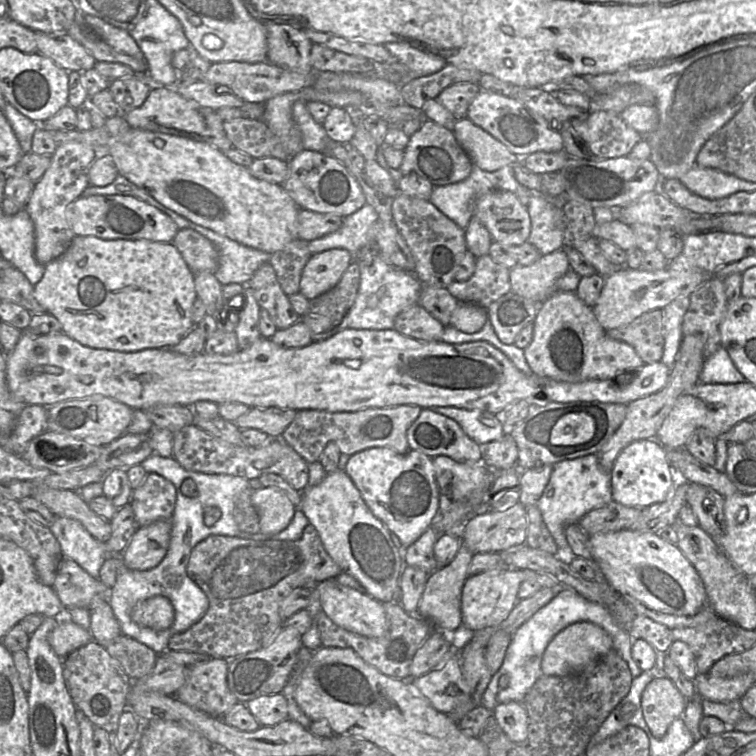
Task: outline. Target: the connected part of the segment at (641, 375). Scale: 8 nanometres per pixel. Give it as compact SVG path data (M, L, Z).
M346 328L323 341L313 341L299 348L281 347L262 336L245 349L228 355L181 354L171 348L148 348L134 352L96 349L82 345L64 333L38 335L23 330L10 353L6 353L6 382L15 400L27 405L49 407L62 401L103 395L145 411L157 405L190 406L197 401L216 404L240 402L250 408L288 408L328 412L354 412L368 408L417 405L423 408L451 406L479 409L493 414L503 413L518 400L548 400L558 403L619 403L628 404L664 388L671 367L662 361L645 364L634 376L620 375L615 380L591 379L564 382L521 372L499 349L486 341L449 344L441 339L420 341L395 329L369 330Z

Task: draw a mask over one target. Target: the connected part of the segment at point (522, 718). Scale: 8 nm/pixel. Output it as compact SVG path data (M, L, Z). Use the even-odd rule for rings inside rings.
M515 701L498 703L492 710L492 715L512 742L527 743L528 717L523 703Z

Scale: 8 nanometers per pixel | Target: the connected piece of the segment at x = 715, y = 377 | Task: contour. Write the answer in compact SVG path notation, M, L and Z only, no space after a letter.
M720 346L714 354L704 361L699 376L699 383L703 384L730 384L745 381L745 377L736 368L723 346Z

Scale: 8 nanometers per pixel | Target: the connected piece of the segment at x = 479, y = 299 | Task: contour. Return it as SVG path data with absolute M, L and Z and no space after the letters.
M483 255L476 258L475 271L468 280L454 280L446 288L458 302L472 303L488 309L494 301L511 290L510 269L495 262L490 255Z

